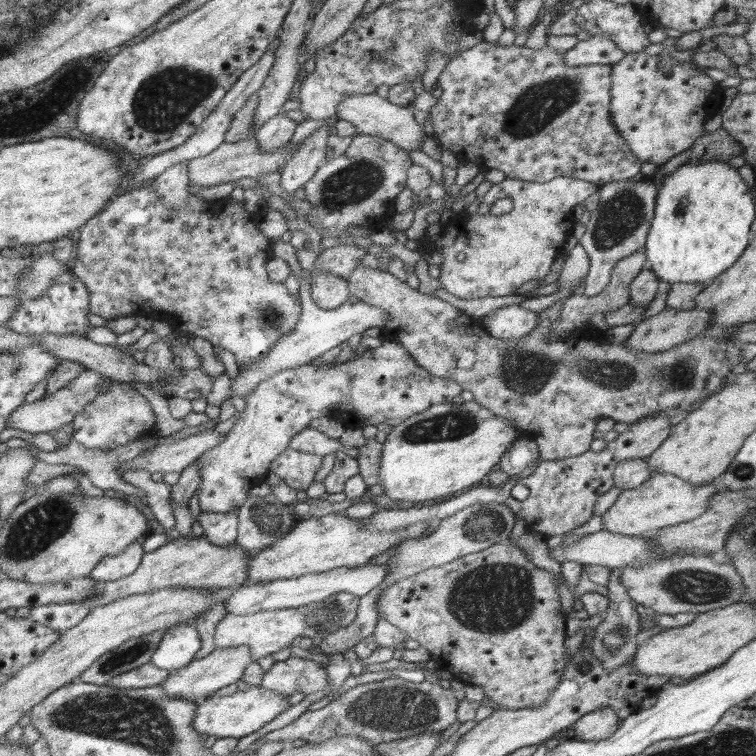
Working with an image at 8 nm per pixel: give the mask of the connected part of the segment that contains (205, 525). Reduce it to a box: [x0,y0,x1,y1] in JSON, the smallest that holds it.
[198,512,237,546]

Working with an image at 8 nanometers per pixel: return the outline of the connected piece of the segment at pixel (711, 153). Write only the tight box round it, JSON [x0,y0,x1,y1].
[656,128,742,182]

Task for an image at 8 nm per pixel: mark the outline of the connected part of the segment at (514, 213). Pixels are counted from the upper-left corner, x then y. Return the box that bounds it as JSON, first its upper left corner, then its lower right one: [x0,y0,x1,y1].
[422,177,597,299]

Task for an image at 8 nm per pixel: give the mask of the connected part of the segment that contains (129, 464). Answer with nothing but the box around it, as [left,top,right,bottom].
[119,428,225,475]

